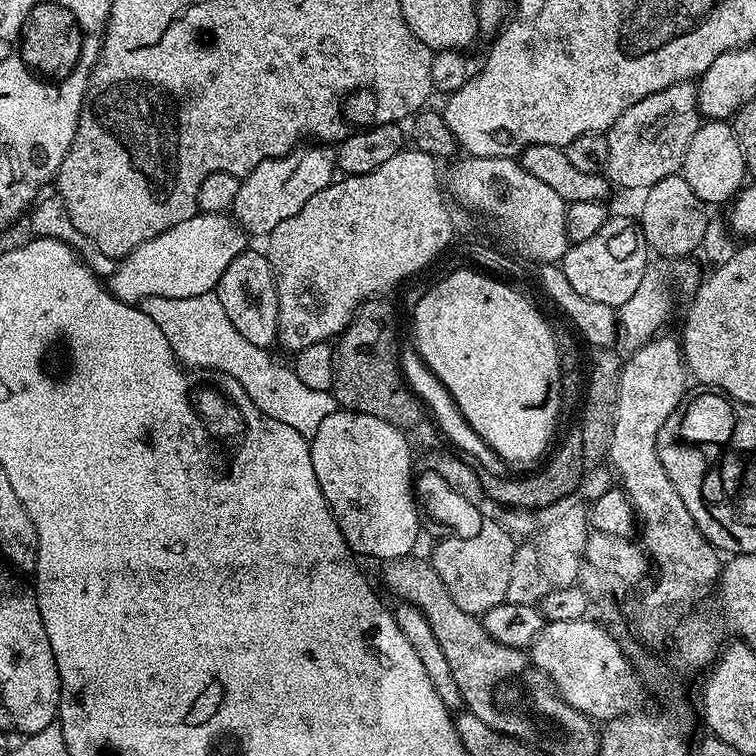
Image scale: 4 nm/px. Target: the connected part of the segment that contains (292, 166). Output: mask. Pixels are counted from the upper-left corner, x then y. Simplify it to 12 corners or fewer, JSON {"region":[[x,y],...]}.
{"region":[[320,142],[270,158],[230,209],[249,234],[298,214],[337,175]]}

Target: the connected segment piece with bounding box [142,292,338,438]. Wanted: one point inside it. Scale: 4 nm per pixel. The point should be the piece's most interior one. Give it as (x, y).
(200, 333)

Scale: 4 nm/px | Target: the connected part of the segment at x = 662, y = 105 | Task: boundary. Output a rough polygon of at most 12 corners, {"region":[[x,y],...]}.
{"region":[[692,82],[634,102],[606,133],[615,187],[683,169],[702,123]]}

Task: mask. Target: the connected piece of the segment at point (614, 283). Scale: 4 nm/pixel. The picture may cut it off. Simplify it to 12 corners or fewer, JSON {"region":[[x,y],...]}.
{"region":[[609,215],[569,247],[570,286],[618,310],[650,265],[639,223]]}

